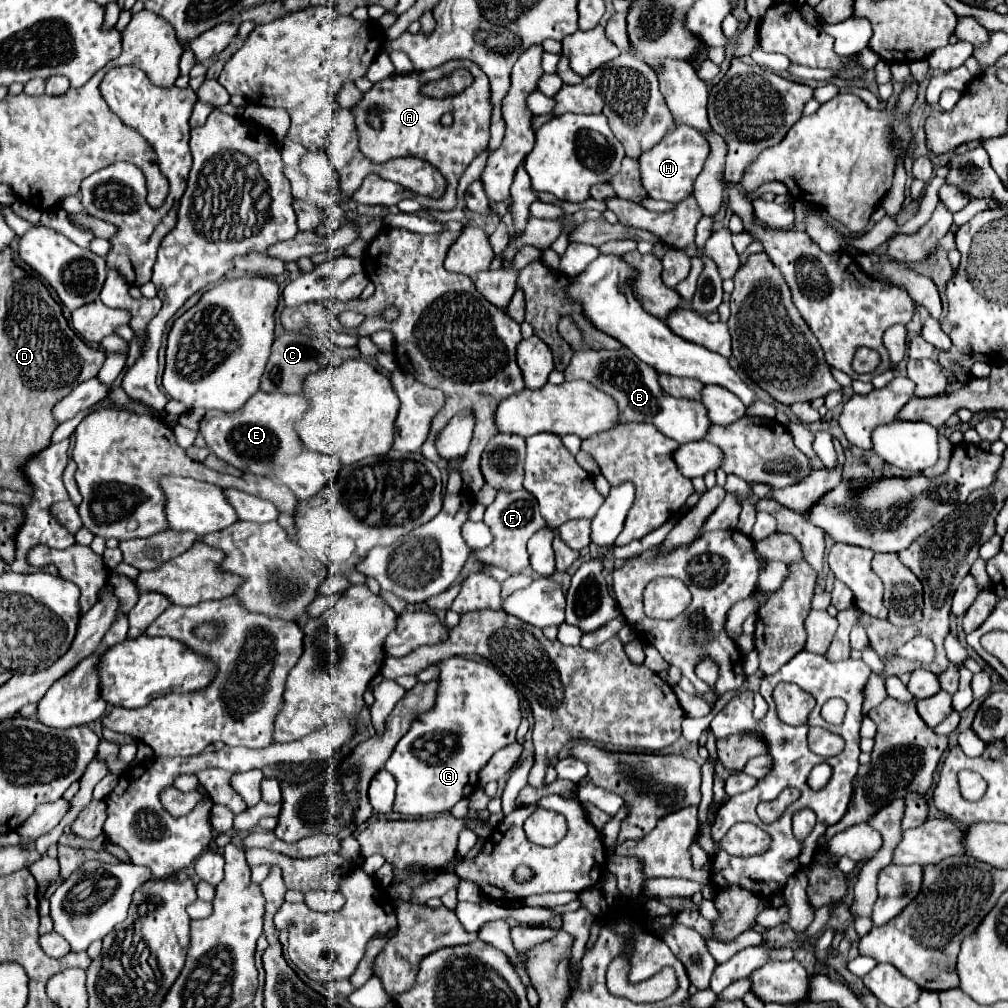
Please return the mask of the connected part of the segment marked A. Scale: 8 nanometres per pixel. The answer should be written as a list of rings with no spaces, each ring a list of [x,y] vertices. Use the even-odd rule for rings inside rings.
[[[466,59],[448,61],[446,65],[440,65],[436,69],[424,71],[424,73],[406,73],[406,75],[392,75],[388,79],[382,79],[374,83],[370,91],[364,93],[362,101],[350,109],[356,119],[358,129],[358,147],[364,157],[368,157],[372,163],[386,163],[394,157],[406,157],[416,155],[412,151],[418,151],[418,157],[424,161],[430,161],[438,171],[446,177],[448,189],[442,197],[442,201],[430,201],[428,197],[420,197],[418,203],[424,209],[438,209],[438,211],[450,211],[456,205],[456,185],[466,167],[486,149],[490,141],[490,121],[492,121],[492,105],[490,105],[490,85],[488,77],[482,73],[482,69]],[[454,69],[468,69],[474,75],[474,83],[466,87],[462,93],[444,97],[444,99],[432,99],[418,95],[418,79],[438,79]],[[378,107],[382,111],[382,129],[374,131],[370,125],[366,125],[366,109]],[[442,113],[452,113],[454,123],[450,127],[444,127],[440,123]]]

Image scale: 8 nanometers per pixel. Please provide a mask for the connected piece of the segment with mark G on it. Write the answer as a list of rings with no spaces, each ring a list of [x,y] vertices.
[[[450,657],[440,667],[436,705],[418,717],[398,741],[386,761],[398,789],[394,811],[404,815],[428,815],[450,811],[460,799],[478,787],[478,771],[502,747],[516,741],[520,727],[520,699],[516,687],[491,664]]]

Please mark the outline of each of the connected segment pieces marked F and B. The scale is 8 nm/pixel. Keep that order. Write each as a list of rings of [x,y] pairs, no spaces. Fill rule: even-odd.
[[[526,489],[512,491],[512,493],[498,493],[494,503],[486,507],[484,523],[492,531],[494,541],[484,549],[474,551],[476,559],[480,563],[496,565],[496,567],[500,567],[500,569],[504,569],[504,571],[508,571],[512,575],[526,569],[530,565],[526,543],[534,535],[534,531],[546,527],[546,521],[542,521],[542,515],[538,513],[538,501],[534,501],[534,495],[526,493]]]
[[[558,325],[558,331],[562,337],[574,345],[574,357],[570,365],[564,371],[566,381],[574,379],[584,379],[596,389],[608,393],[616,405],[618,405],[618,425],[624,423],[634,423],[634,421],[644,421],[652,423],[662,431],[666,437],[682,443],[690,441],[700,441],[710,427],[710,419],[706,417],[706,409],[700,401],[692,399],[676,399],[658,385],[658,371],[650,369],[650,365],[638,361],[630,349],[622,347],[620,351],[592,351],[580,343],[580,331],[574,325]]]

